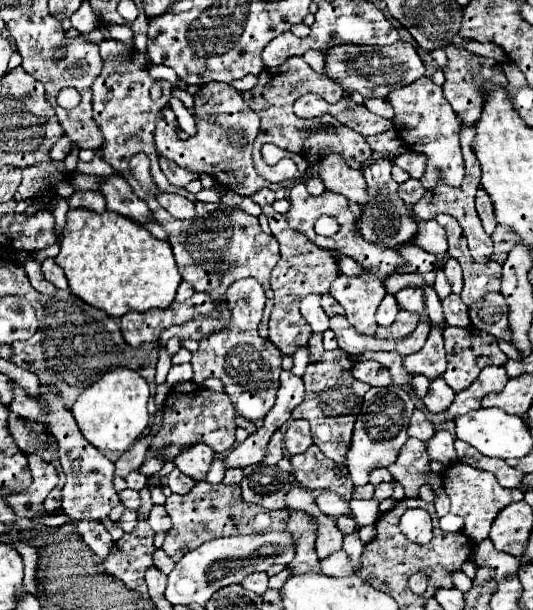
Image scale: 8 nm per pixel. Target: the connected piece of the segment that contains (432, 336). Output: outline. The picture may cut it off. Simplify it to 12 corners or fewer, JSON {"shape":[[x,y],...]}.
{"shape":[[432,324],[422,350],[404,358],[410,374],[430,380],[446,370],[444,328]]}

